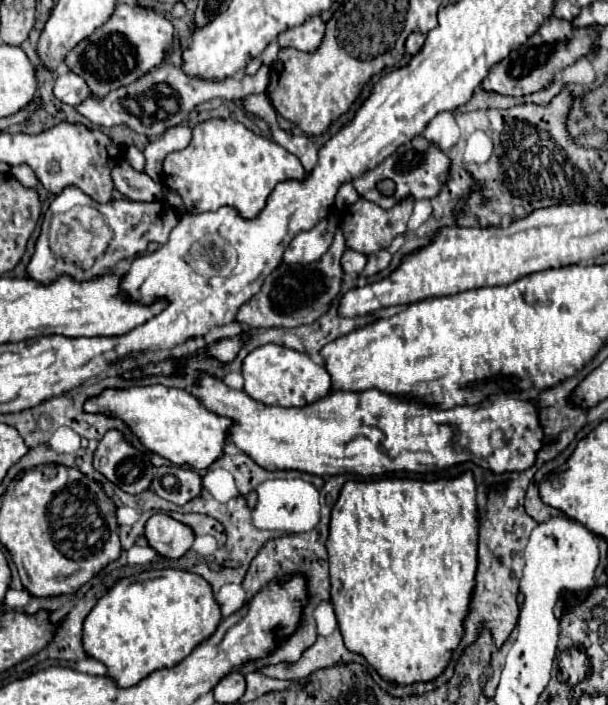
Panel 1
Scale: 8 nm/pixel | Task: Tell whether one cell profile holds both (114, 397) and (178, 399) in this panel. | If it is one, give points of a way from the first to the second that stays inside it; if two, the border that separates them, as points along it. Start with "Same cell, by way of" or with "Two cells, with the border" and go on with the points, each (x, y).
Same cell, by way of (168, 401)

